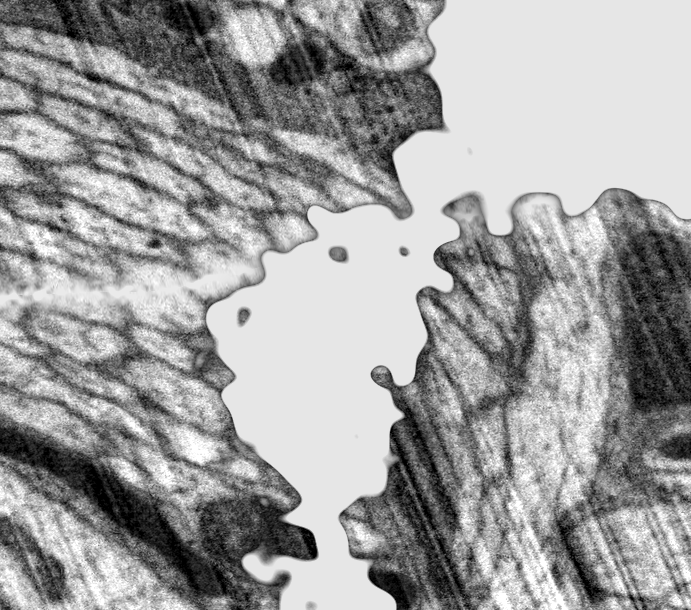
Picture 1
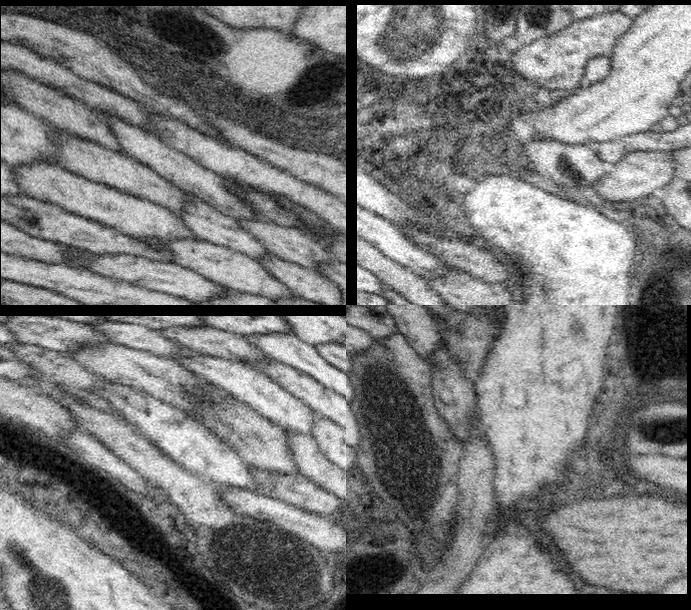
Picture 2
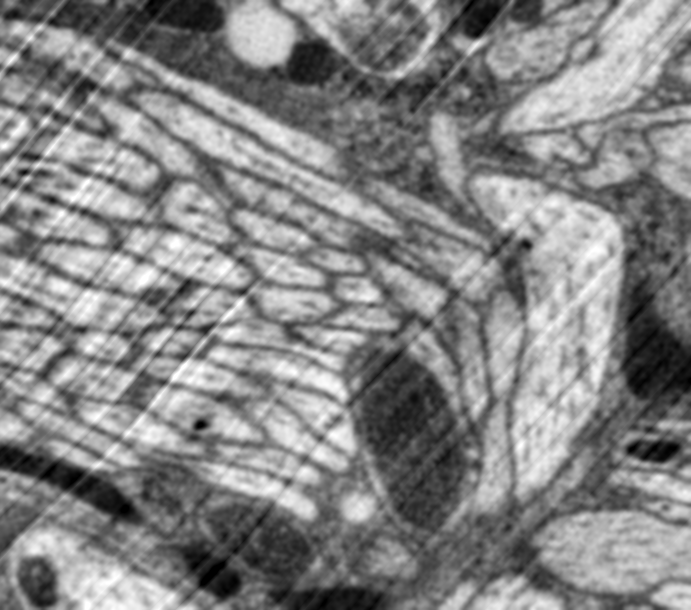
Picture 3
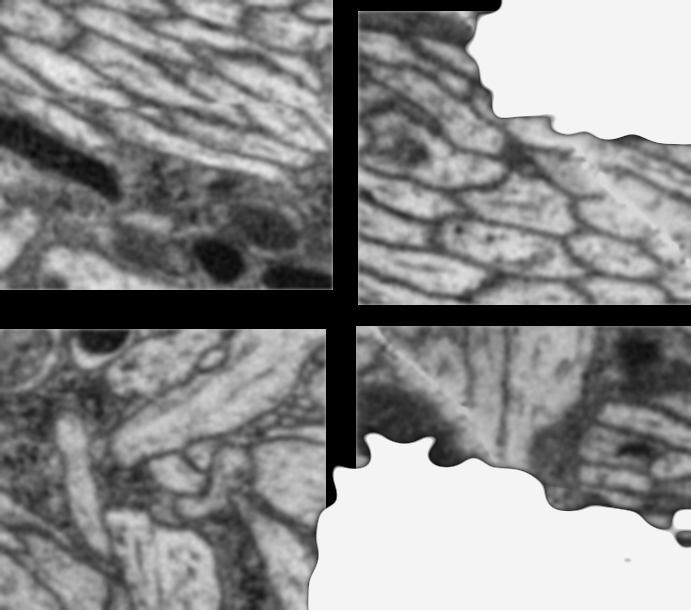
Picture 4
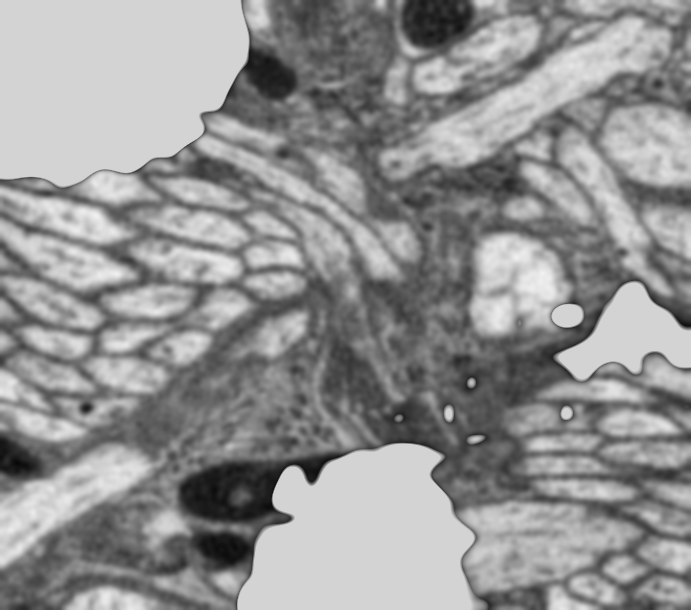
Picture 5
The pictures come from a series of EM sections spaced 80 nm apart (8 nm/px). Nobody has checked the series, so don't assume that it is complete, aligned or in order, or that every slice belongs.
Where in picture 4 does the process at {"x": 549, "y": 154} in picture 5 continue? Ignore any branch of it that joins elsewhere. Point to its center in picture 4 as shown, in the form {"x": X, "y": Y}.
{"x": 202, "y": 453}

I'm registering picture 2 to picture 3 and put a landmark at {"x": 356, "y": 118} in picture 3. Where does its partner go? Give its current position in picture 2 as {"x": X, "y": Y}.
{"x": 371, "y": 129}

